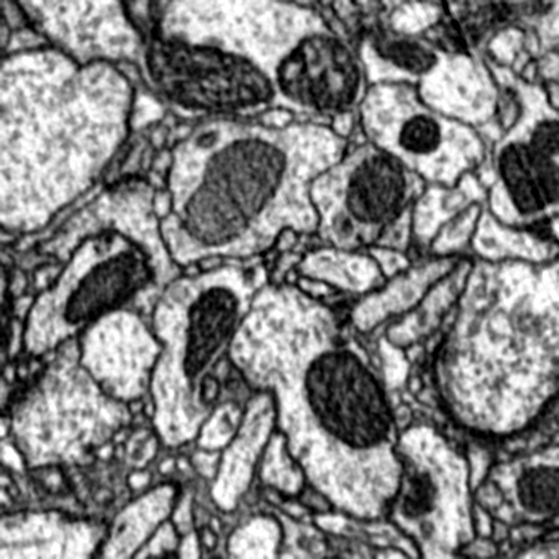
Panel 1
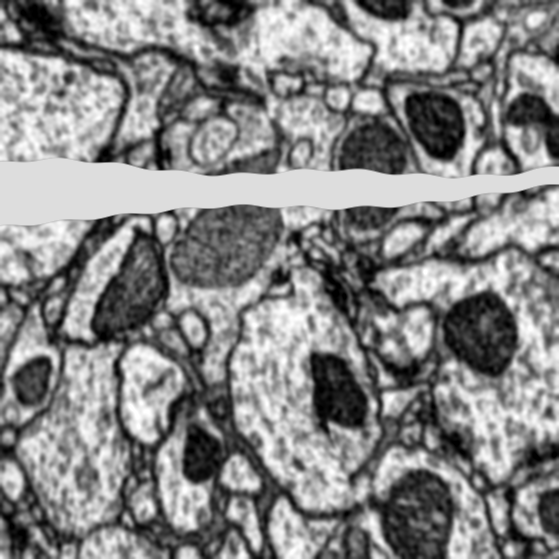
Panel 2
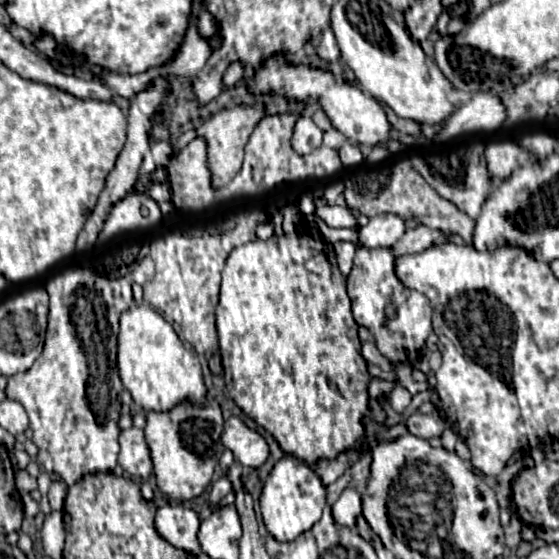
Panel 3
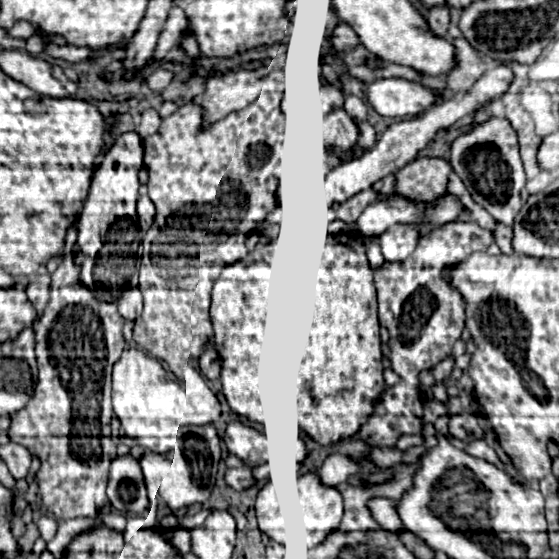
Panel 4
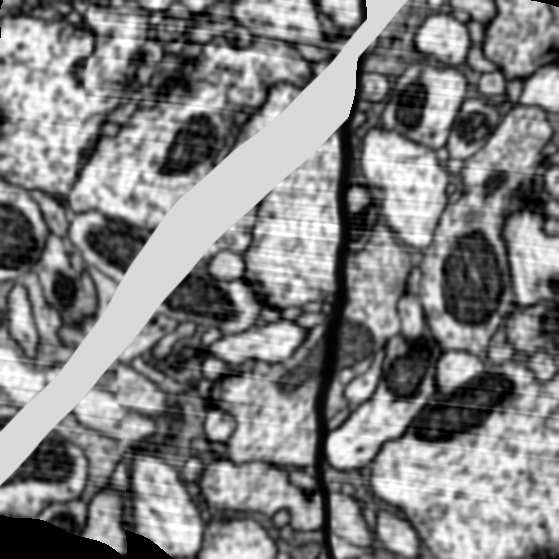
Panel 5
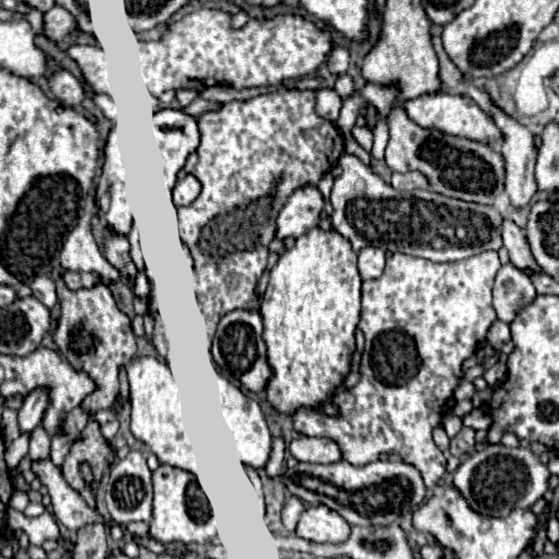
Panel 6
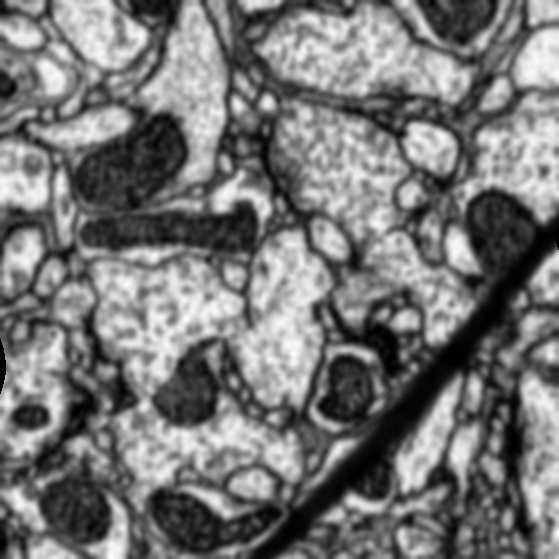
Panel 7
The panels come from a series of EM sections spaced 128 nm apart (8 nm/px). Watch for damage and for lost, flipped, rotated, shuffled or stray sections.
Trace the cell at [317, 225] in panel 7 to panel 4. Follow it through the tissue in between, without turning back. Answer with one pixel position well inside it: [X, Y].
[404, 140]

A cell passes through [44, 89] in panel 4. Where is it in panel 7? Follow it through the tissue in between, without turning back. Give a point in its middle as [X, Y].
[499, 93]

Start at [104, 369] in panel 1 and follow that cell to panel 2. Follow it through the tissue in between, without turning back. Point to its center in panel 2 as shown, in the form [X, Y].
[151, 386]

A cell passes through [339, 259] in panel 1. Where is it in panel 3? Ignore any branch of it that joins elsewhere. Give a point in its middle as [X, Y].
[518, 371]

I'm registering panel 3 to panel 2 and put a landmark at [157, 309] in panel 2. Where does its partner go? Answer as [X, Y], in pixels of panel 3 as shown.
[143, 260]

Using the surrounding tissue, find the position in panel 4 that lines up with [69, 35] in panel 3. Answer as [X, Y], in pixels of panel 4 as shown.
[45, 33]

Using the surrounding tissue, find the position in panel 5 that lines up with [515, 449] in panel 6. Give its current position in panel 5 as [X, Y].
[116, 6]

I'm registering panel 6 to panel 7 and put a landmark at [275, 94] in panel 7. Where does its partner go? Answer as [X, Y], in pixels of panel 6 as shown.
[319, 90]

